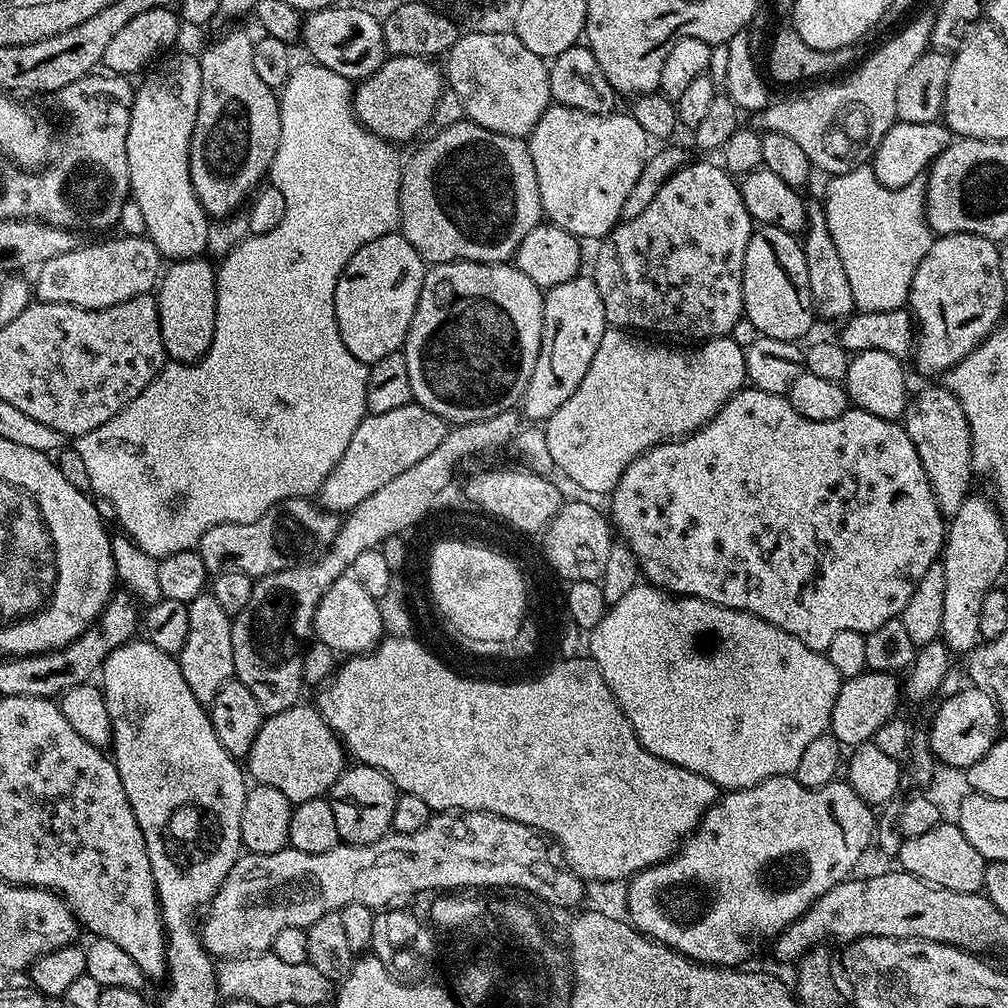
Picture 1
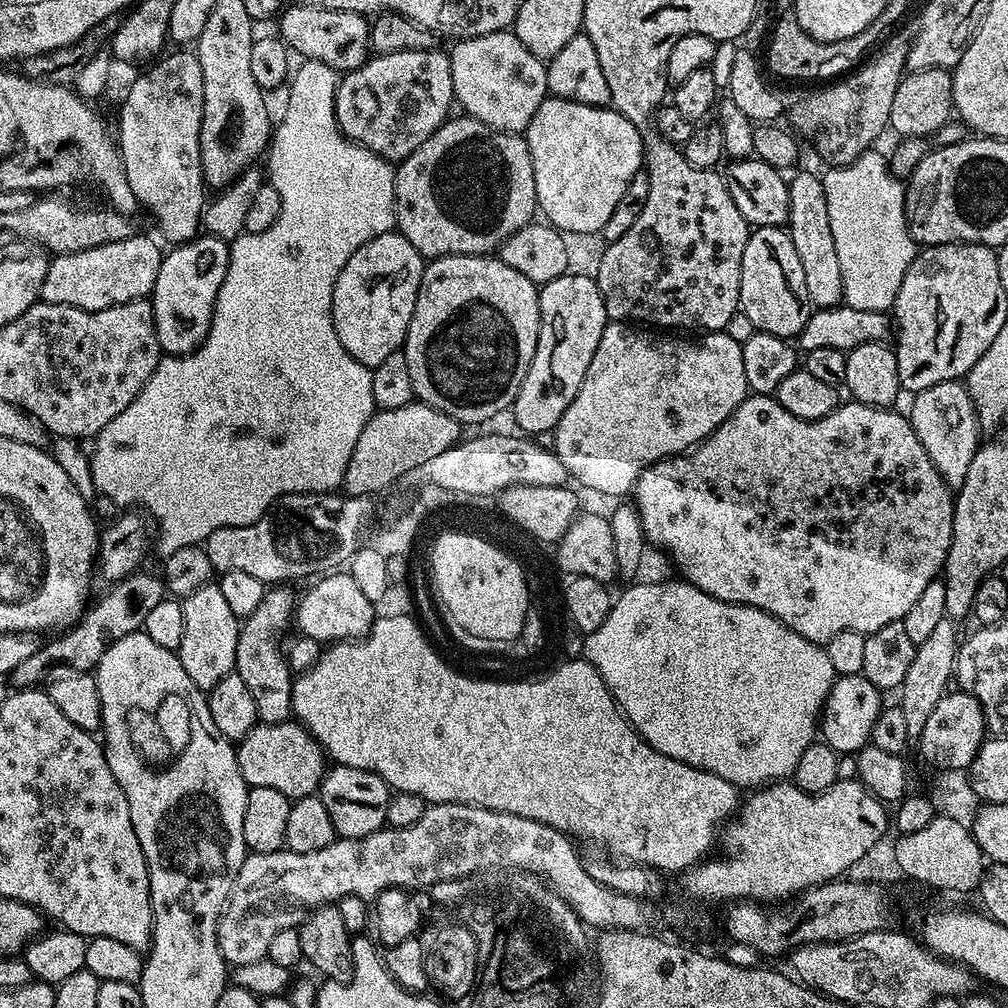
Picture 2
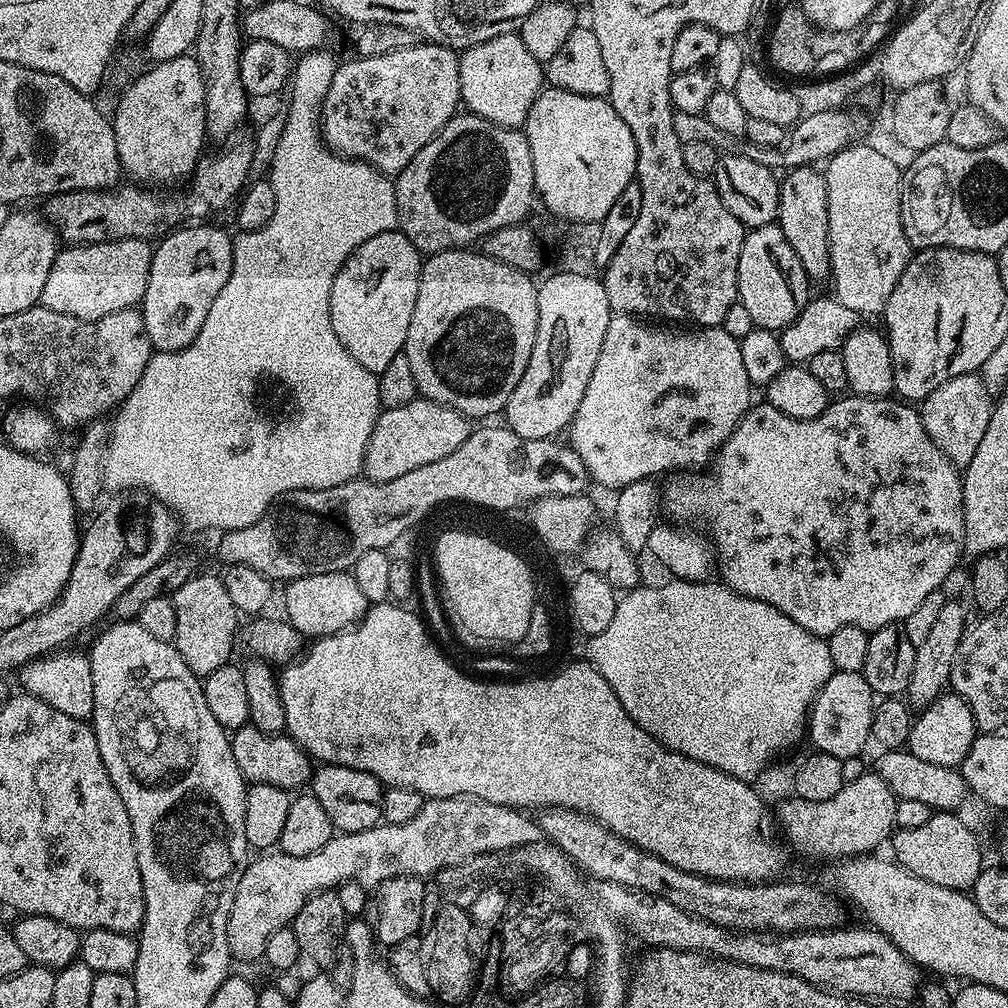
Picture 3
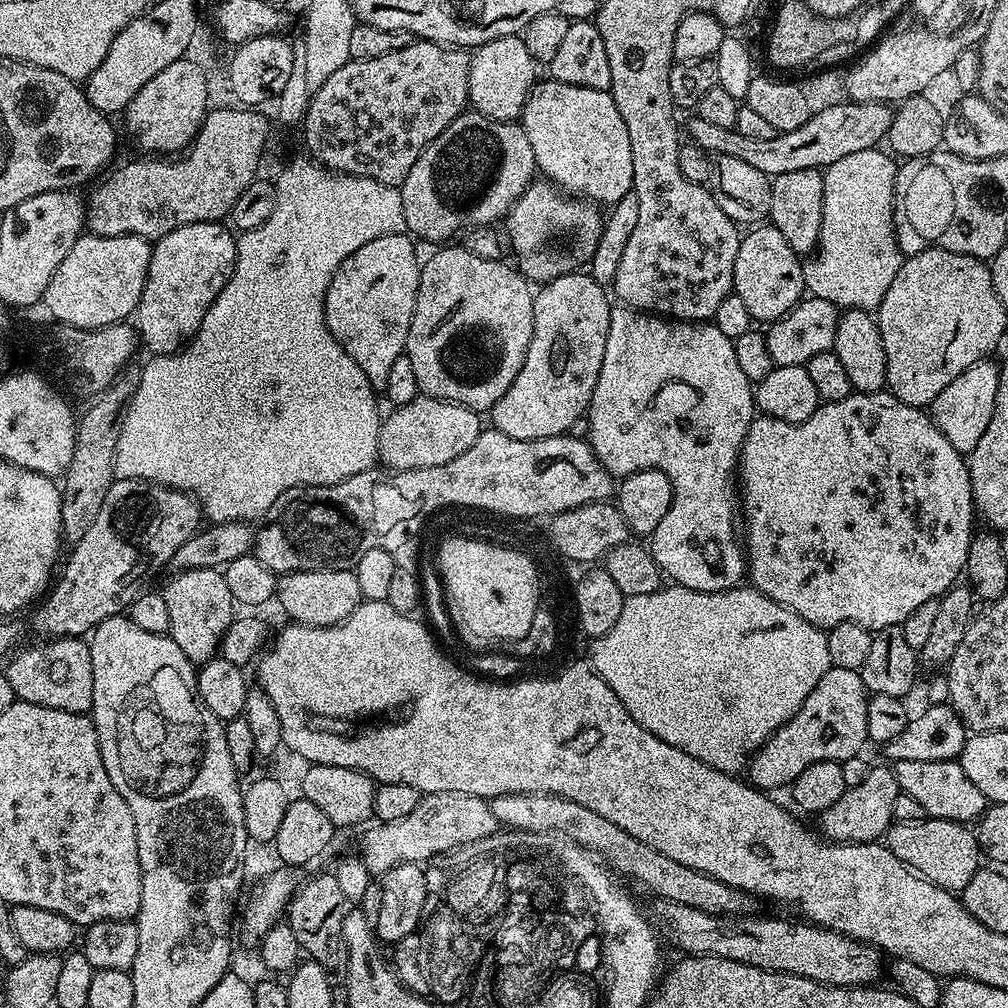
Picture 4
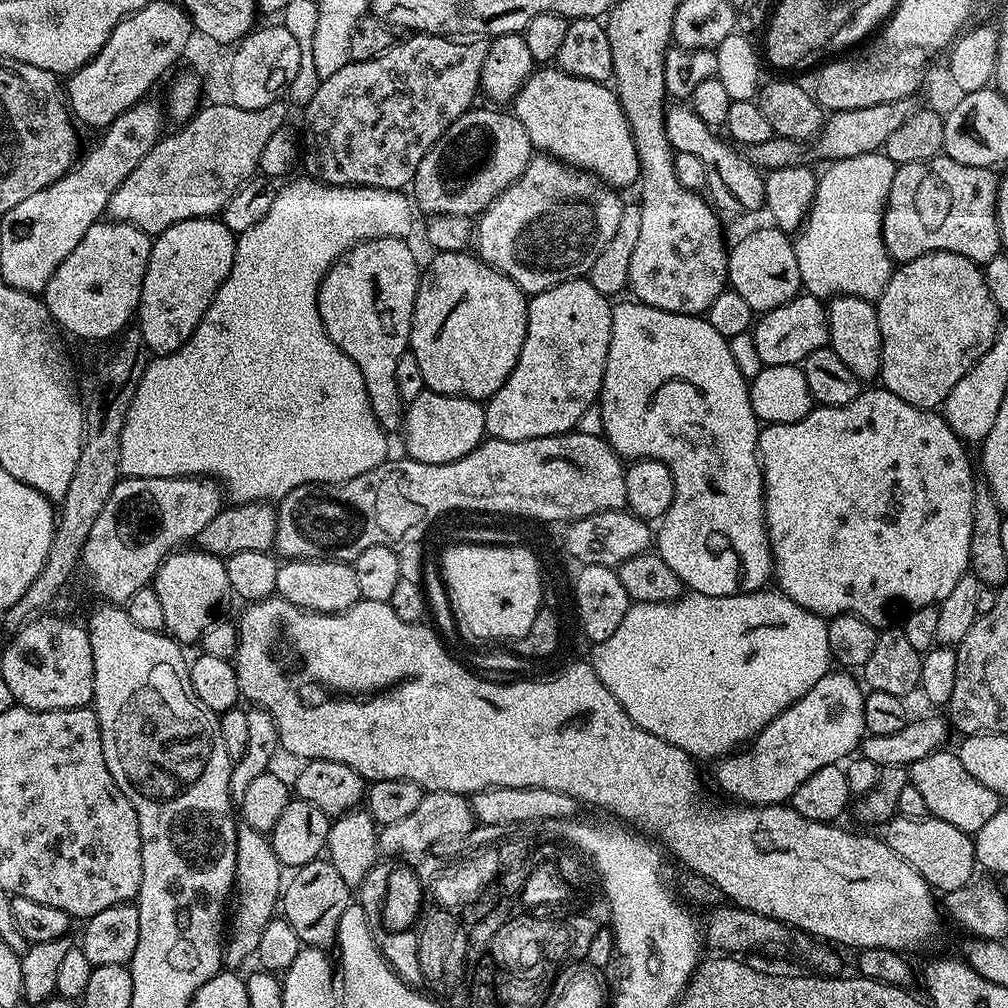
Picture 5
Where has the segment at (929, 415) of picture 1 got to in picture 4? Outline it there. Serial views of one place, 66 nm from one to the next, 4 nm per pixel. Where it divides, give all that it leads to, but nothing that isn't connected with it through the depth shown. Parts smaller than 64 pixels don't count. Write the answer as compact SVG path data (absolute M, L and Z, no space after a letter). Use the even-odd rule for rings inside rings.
M985 358L970 366L938 398L934 398L930 405L930 415L933 422L946 434L950 446L962 454L967 454L978 446L986 426L990 426L990 417L994 415L994 398L998 398L998 378L1000 369L997 361L992 358Z

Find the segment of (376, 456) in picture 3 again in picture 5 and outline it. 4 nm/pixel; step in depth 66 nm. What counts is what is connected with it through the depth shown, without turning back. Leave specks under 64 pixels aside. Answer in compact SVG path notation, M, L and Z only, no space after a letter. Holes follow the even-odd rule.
M425 390L407 405L404 413L404 448L407 459L427 464L454 462L470 454L485 439L484 404L465 396L451 396Z

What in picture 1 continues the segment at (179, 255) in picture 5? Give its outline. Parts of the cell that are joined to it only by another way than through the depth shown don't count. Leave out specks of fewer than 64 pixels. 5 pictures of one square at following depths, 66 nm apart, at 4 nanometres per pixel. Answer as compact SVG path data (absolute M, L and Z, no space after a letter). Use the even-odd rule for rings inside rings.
M197 258L169 263L158 281L155 297L167 359L178 364L195 364L212 348L216 329L216 268L213 261Z

